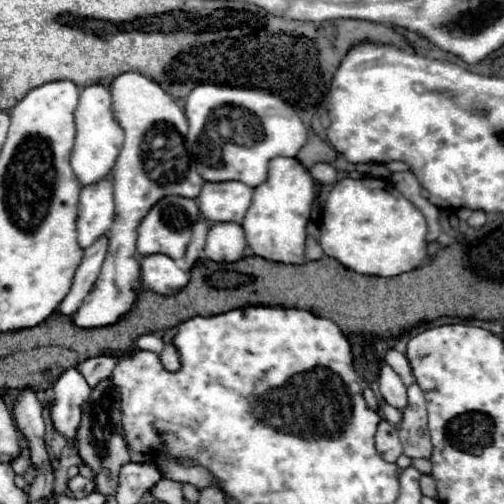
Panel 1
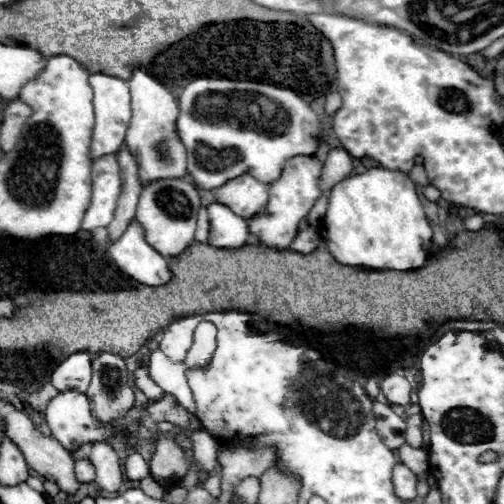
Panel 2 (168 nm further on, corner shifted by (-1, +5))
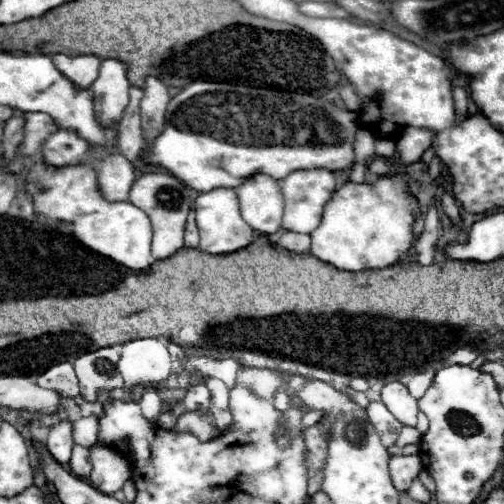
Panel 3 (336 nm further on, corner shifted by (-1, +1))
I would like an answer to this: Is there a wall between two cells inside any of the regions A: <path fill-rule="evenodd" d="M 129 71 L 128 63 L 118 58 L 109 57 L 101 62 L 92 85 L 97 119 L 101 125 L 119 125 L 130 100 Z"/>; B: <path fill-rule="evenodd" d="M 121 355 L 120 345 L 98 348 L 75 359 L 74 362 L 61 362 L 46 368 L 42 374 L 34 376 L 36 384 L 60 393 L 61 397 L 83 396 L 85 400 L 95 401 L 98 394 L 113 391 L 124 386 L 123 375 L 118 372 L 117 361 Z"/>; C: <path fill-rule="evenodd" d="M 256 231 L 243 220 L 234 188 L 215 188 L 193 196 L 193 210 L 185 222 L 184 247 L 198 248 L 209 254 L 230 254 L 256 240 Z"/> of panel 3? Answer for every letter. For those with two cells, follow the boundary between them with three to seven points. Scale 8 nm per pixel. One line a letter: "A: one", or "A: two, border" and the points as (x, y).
A: one
B: two, border (72, 363), (76, 379), (80, 394)
C: two, border (193, 210), (196, 228), (198, 246)

